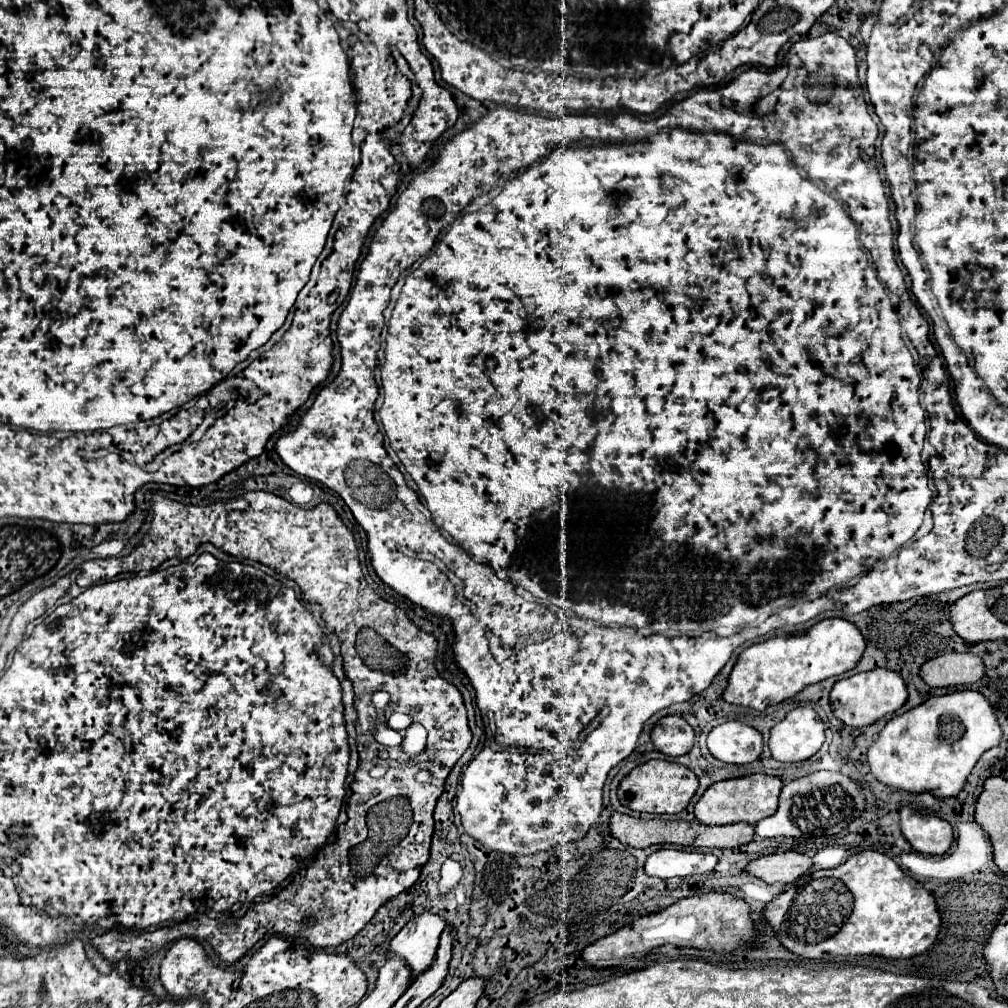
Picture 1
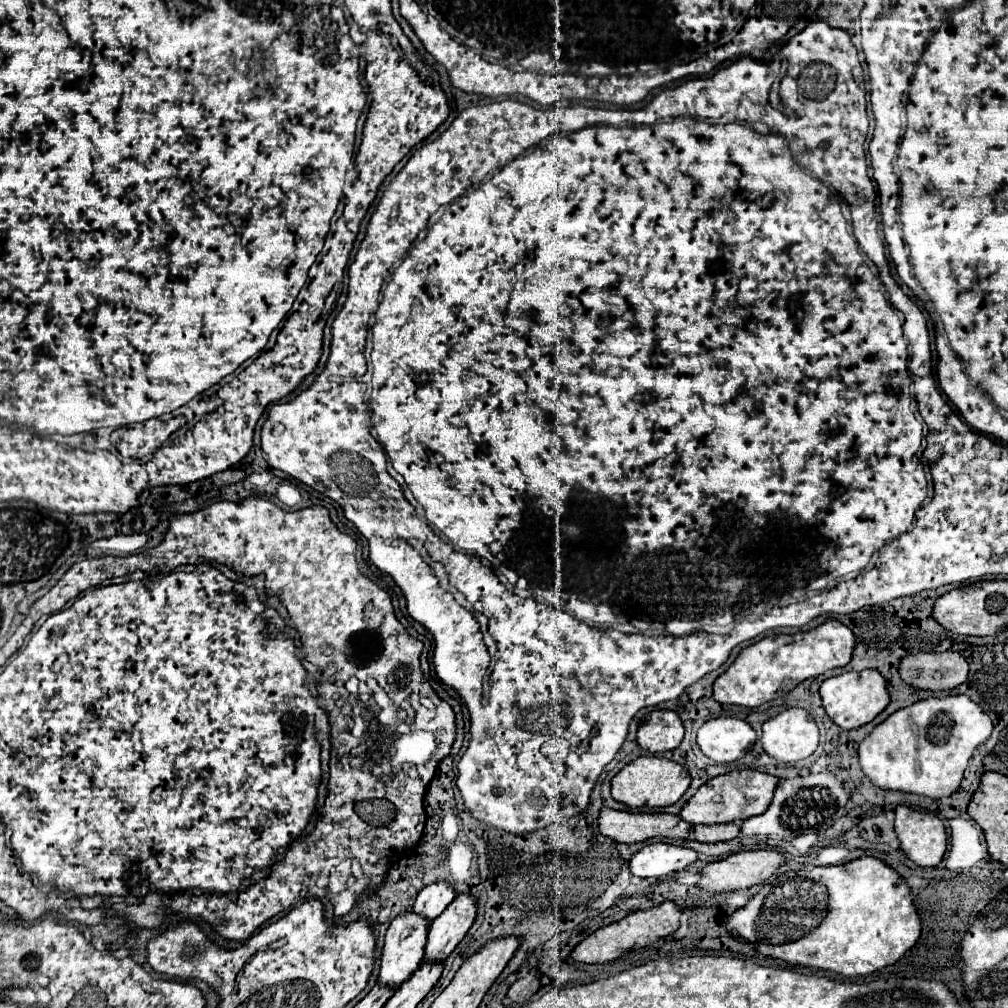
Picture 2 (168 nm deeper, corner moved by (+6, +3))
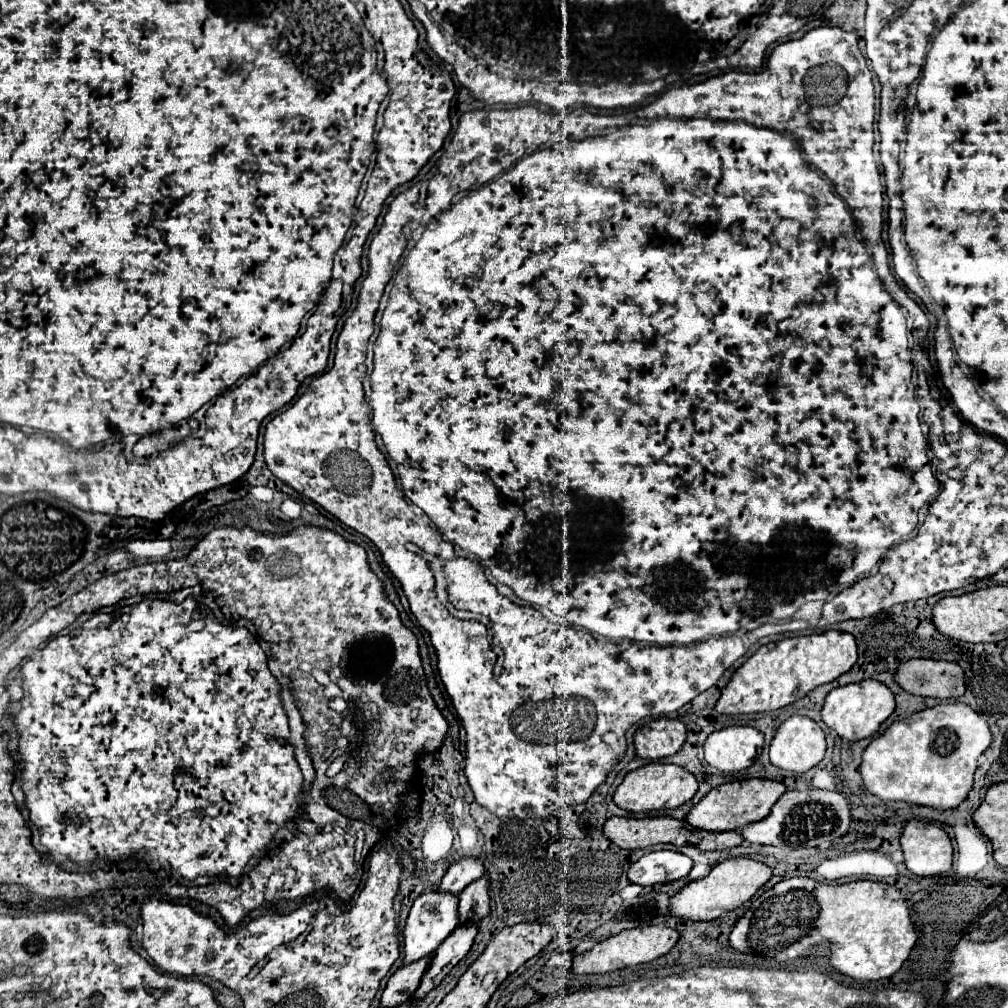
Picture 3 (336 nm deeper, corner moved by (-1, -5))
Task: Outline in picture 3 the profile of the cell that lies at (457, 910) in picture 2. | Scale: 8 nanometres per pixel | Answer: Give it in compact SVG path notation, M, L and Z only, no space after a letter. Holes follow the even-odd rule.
M481 876L459 896L459 924L479 924L489 916L489 878Z

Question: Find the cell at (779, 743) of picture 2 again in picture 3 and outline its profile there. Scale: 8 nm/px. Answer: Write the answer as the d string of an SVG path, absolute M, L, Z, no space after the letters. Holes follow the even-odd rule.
M807 716L787 718L775 732L769 758L771 764L791 772L807 772L825 756L825 732Z

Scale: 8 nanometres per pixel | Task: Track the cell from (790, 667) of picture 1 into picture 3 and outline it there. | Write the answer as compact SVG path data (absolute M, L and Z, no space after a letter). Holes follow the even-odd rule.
M827 630L823 634L809 634L801 638L785 638L773 644L761 646L721 690L721 698L715 706L721 714L751 714L777 710L803 698L813 688L837 680L849 672L857 662L855 638L847 632Z

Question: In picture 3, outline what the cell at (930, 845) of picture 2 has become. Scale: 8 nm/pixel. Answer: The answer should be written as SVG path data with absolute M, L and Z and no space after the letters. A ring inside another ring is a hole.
M909 820L903 828L901 848L905 866L915 876L937 876L951 870L951 838L933 822Z

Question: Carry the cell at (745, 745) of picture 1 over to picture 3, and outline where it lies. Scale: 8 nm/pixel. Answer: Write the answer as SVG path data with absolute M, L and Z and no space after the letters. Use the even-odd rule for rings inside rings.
M729 726L713 732L705 744L705 760L719 772L739 772L749 768L763 748L763 734L751 726Z

